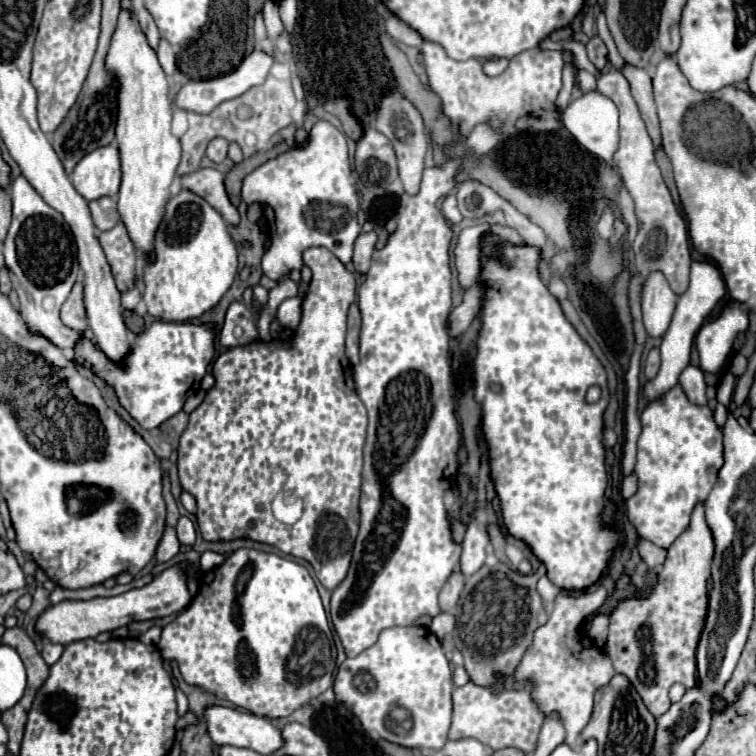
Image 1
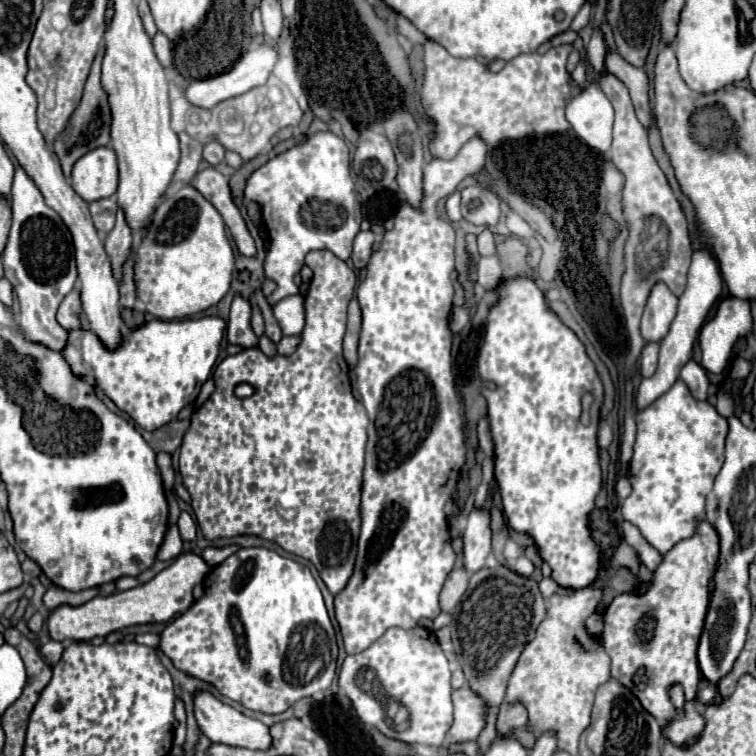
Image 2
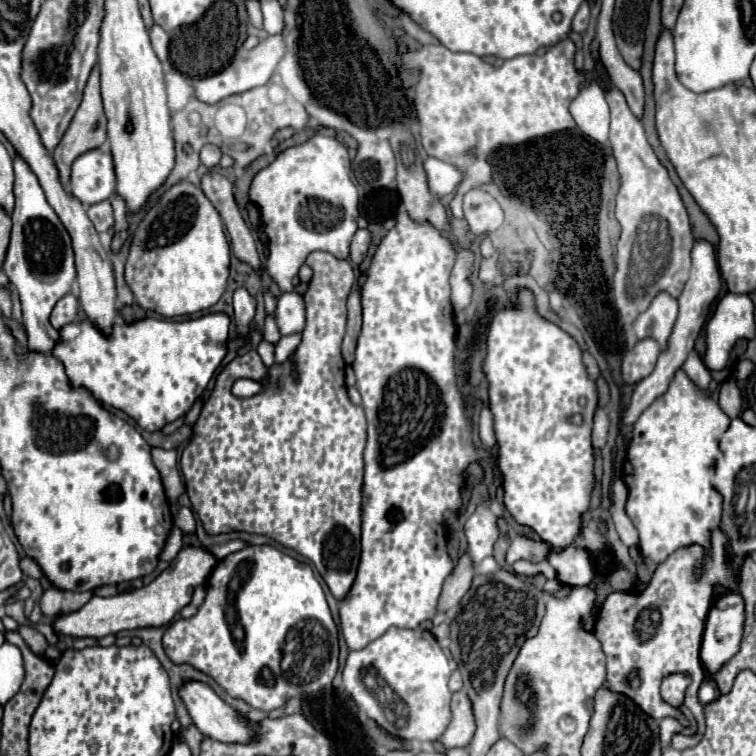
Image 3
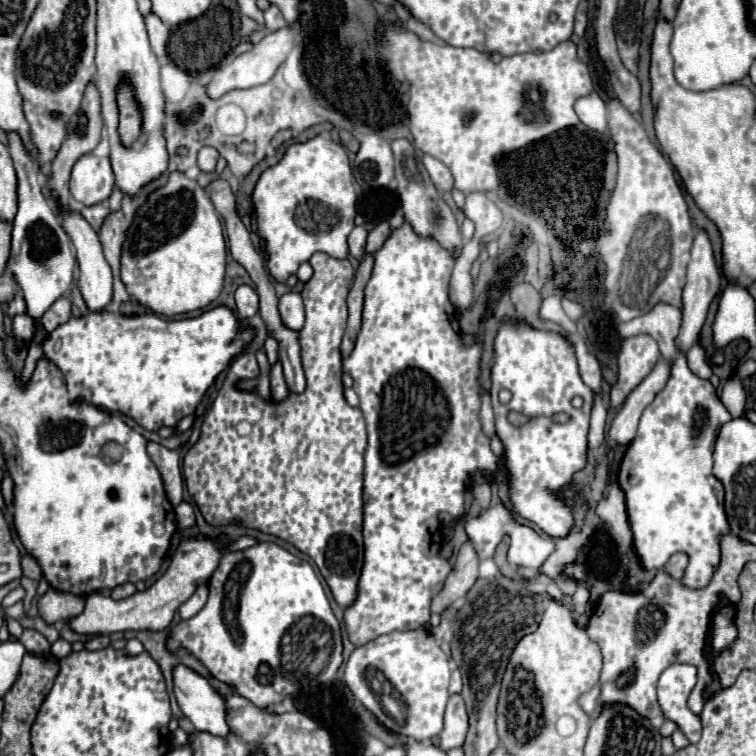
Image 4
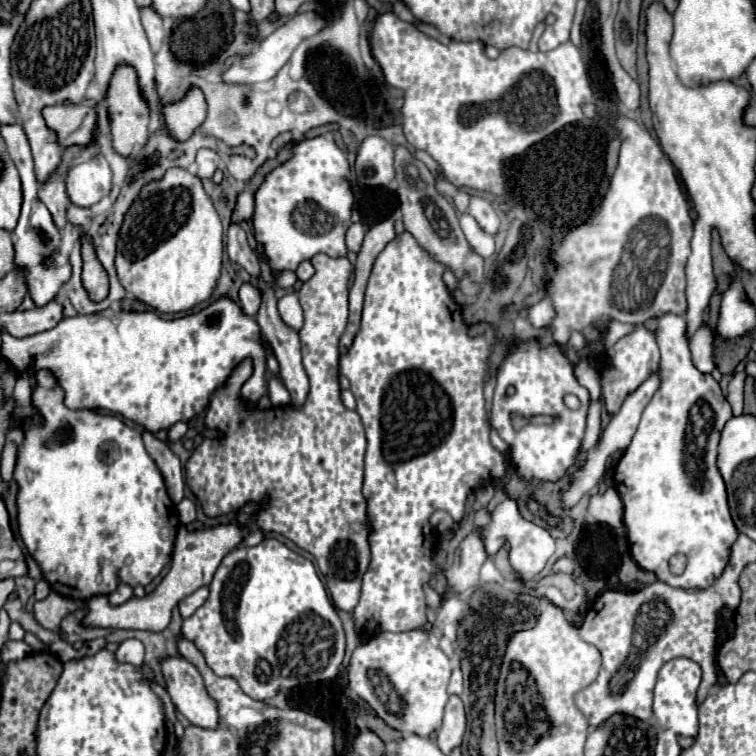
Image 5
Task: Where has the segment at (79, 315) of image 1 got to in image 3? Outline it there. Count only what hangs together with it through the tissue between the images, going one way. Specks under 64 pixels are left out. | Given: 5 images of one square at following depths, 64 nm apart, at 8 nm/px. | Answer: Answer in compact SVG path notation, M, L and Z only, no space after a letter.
M66 294L64 298L58 300L58 304L54 306L52 314L50 314L50 324L58 330L64 324L74 322L78 316L78 298L72 294Z

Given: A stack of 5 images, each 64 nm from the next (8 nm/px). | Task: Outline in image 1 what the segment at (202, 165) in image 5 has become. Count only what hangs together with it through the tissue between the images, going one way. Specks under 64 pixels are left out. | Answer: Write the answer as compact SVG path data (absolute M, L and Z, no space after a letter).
M214 138L208 148L206 148L206 156L212 160L212 162L222 162L226 160L226 152L228 152L228 142L224 138Z

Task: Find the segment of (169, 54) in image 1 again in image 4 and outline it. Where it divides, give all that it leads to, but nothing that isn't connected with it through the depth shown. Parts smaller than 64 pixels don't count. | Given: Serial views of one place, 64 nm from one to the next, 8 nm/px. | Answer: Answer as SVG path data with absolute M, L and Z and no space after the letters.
M154 12L144 16L144 22L146 22L146 30L148 30L152 50L156 52L156 56L162 56L166 52L166 42L168 42L168 36L170 36L170 28Z

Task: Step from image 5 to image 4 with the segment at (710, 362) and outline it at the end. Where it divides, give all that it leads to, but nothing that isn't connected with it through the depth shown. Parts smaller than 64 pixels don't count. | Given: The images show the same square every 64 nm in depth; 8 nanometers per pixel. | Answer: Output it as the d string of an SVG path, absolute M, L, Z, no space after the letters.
M696 342L690 350L688 350L688 366L692 368L692 372L696 372L700 378L710 378L712 376L712 364L706 356L706 350L700 342Z

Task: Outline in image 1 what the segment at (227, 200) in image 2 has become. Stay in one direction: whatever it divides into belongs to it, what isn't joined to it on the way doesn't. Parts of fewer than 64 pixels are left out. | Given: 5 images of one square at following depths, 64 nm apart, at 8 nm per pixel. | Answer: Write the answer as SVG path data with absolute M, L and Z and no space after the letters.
M216 168L196 170L196 172L188 174L188 176L182 176L180 182L182 182L182 188L196 192L212 208L216 208L230 226L240 224L240 214L238 214L236 206L232 206L232 202L228 200L228 194L226 194L224 174L220 174Z

